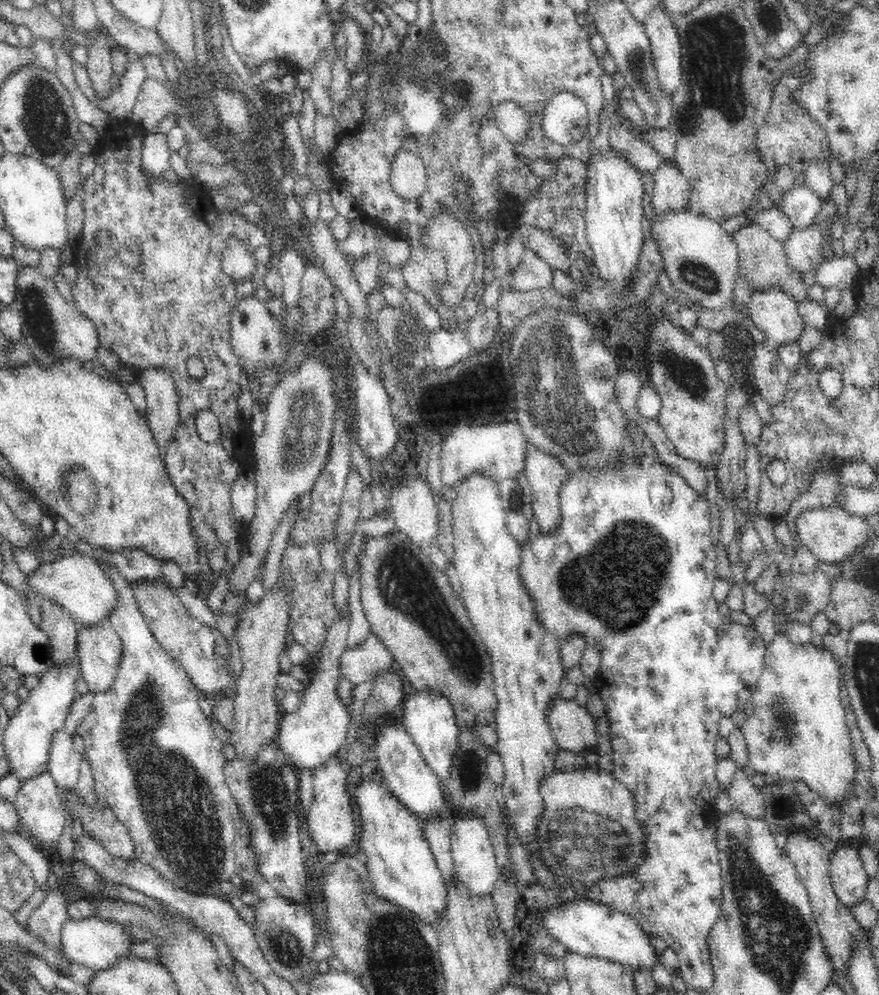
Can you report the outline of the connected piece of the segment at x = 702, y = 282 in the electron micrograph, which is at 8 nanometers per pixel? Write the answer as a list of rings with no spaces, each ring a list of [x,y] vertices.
[[[686,210],[673,211],[648,222],[652,239],[661,240],[663,244],[663,258],[672,286],[686,294],[697,308],[709,311],[729,307],[739,278],[740,256],[733,236],[722,228],[722,224],[706,215],[696,215]]]

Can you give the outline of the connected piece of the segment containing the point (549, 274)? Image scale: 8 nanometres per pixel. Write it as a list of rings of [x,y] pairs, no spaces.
[[[526,248],[521,264],[514,269],[512,275],[507,275],[505,283],[518,290],[532,290],[533,288],[551,288],[556,269],[542,258],[532,248]]]

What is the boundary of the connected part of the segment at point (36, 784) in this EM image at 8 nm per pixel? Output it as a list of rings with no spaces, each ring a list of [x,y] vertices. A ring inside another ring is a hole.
[[[46,770],[24,780],[15,794],[14,803],[16,804],[19,816],[23,819],[27,832],[38,843],[44,844],[45,849],[58,844],[58,838],[62,836],[65,828],[65,807],[58,796],[58,791],[59,788],[56,786],[53,776]]]

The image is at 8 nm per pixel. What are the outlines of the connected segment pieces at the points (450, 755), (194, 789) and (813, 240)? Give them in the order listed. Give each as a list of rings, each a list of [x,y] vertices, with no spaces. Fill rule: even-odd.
[[[414,691],[405,702],[400,722],[414,745],[419,749],[420,755],[422,755],[426,764],[434,771],[434,774],[444,782],[450,778],[452,768],[454,768],[454,765],[452,765],[454,757],[459,748],[459,735],[461,734],[451,703],[439,695],[427,693],[424,696]]]
[[[98,561],[98,564],[102,565],[106,569],[106,573],[114,579],[114,585],[118,587],[118,595],[120,595],[120,602],[114,608],[114,612],[110,614],[108,621],[122,639],[122,662],[120,662],[121,668],[118,670],[116,681],[110,691],[96,694],[92,711],[82,720],[82,724],[76,728],[77,734],[83,739],[85,745],[85,757],[90,762],[94,792],[96,796],[106,801],[116,819],[130,831],[130,837],[132,837],[132,841],[136,845],[138,860],[148,863],[155,871],[159,872],[164,880],[169,880],[175,886],[190,894],[224,897],[220,884],[230,881],[232,875],[236,874],[236,852],[234,848],[236,848],[237,833],[236,822],[234,821],[237,812],[230,787],[228,787],[225,779],[224,767],[227,762],[226,756],[224,756],[223,743],[218,739],[218,734],[214,732],[214,726],[212,726],[209,717],[205,716],[200,708],[198,690],[195,685],[190,681],[185,670],[173,662],[154,638],[143,614],[135,603],[133,588],[121,578],[119,572],[116,572],[113,568],[107,568],[103,562]]]
[[[816,222],[807,228],[793,230],[784,245],[791,268],[802,273],[814,271],[821,259],[823,243],[823,226],[818,226]]]

